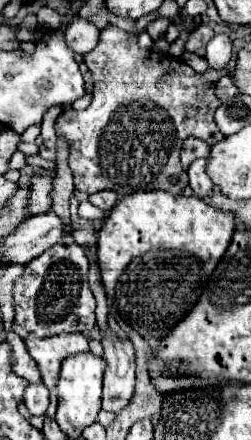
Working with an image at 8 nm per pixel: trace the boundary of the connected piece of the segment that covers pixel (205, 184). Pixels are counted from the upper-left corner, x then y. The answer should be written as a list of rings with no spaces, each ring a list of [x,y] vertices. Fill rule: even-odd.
[[[199,158],[187,170],[187,174],[189,174],[189,186],[191,186],[193,194],[199,196],[199,198],[205,198],[205,196],[209,196],[213,192],[213,182],[207,176],[205,166],[207,166],[207,162],[203,158]]]

